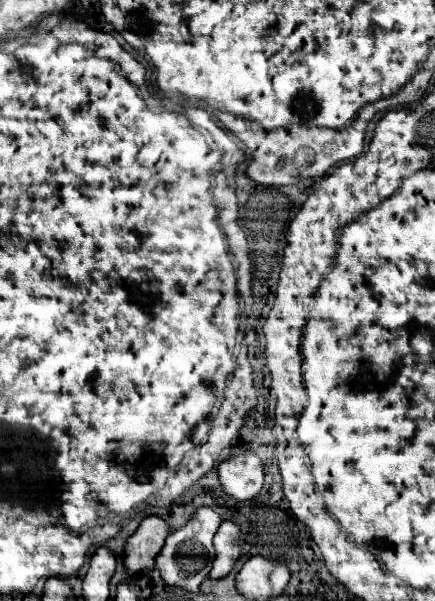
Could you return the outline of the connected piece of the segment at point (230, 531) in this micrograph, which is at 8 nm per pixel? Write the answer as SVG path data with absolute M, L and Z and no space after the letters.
M222 521L218 533L214 535L214 549L216 557L212 563L210 579L222 579L232 571L240 557L240 527L234 521Z

